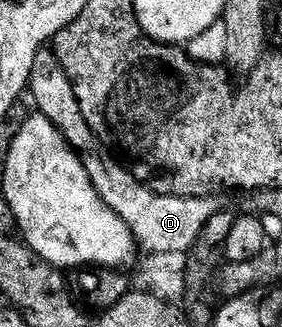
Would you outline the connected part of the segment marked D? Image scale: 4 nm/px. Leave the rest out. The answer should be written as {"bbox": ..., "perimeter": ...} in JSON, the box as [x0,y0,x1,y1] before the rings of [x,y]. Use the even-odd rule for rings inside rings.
{"bbox":[28,49,224,252],"perimeter":[[[43,49],[36,53],[28,91],[29,94],[34,94],[34,103],[38,106],[35,108],[61,129],[70,146],[81,155],[92,185],[100,193],[102,200],[129,225],[137,244],[141,248],[143,246],[145,252],[189,252],[196,237],[200,237],[200,229],[204,229],[204,225],[208,223],[208,217],[223,210],[224,203],[218,197],[195,197],[177,193],[161,195],[160,192],[145,187],[124,164],[117,163],[106,152],[107,144],[98,138],[84,119],[74,85],[53,50]]]}

